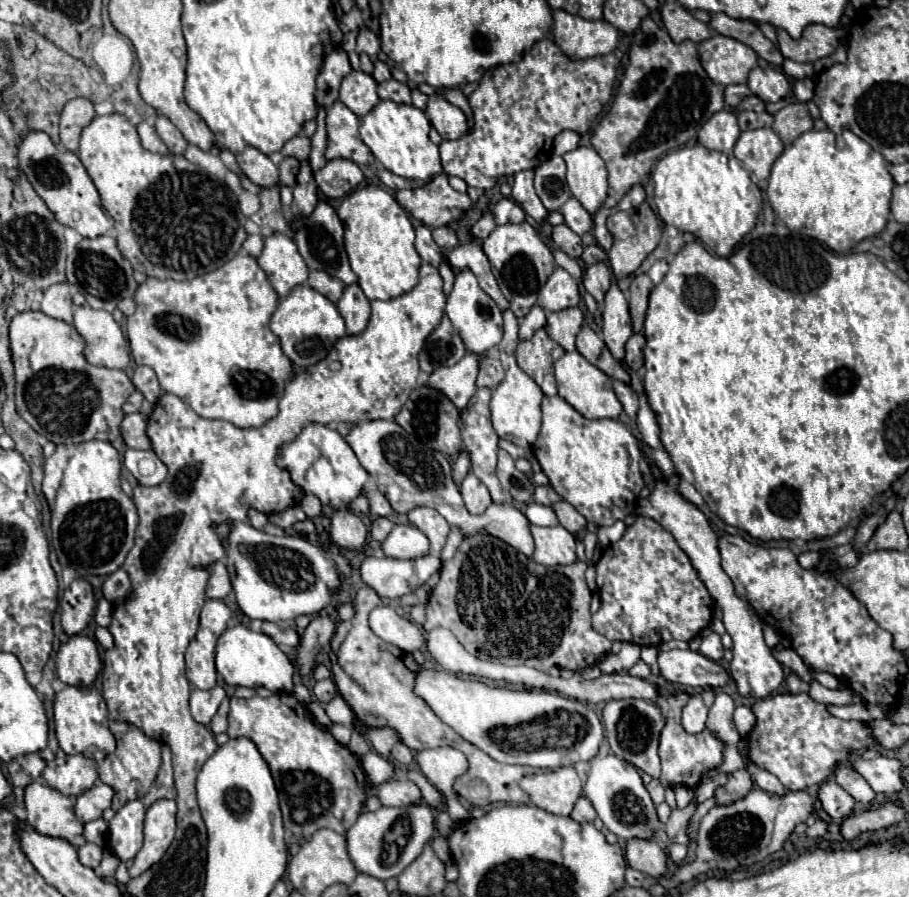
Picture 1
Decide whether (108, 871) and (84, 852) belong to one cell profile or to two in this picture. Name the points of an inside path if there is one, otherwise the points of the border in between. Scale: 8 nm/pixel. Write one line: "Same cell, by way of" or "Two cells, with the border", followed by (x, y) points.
Two cells, with the border (95, 870), (100, 865), (100, 862), (103, 860), (104, 848)

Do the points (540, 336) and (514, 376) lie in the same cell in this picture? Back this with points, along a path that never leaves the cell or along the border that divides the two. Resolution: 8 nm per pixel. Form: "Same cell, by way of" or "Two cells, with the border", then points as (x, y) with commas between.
Two cells, with the border (518, 342), (514, 356), (519, 367), (539, 385), (541, 391), (546, 396)

